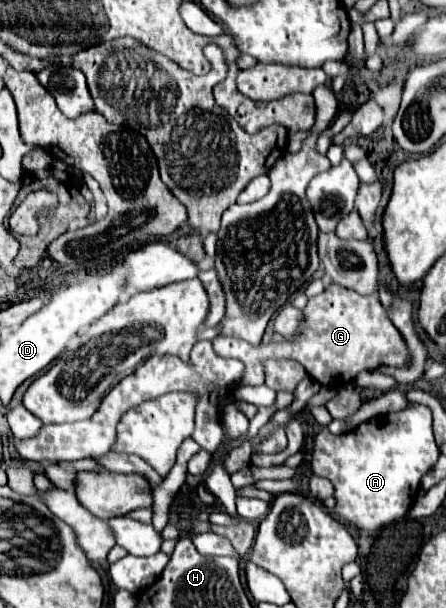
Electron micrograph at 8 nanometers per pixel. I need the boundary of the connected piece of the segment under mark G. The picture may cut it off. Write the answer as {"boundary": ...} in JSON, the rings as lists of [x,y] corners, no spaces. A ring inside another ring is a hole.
{"boundary":[[[335,283],[327,285],[323,293],[307,301],[299,319],[299,327],[295,329],[291,339],[285,339],[281,343],[259,345],[259,347],[251,347],[245,341],[233,337],[215,337],[211,343],[213,343],[213,351],[219,357],[239,359],[245,365],[243,369],[245,375],[241,375],[235,387],[261,385],[257,379],[261,379],[263,375],[265,359],[283,359],[283,357],[295,359],[307,369],[307,373],[315,381],[327,387],[347,385],[357,377],[357,373],[373,371],[379,365],[403,367],[409,361],[405,341],[401,333],[395,329],[395,325],[391,323],[391,319],[387,317],[387,311],[379,303],[379,297],[359,295]]]}

